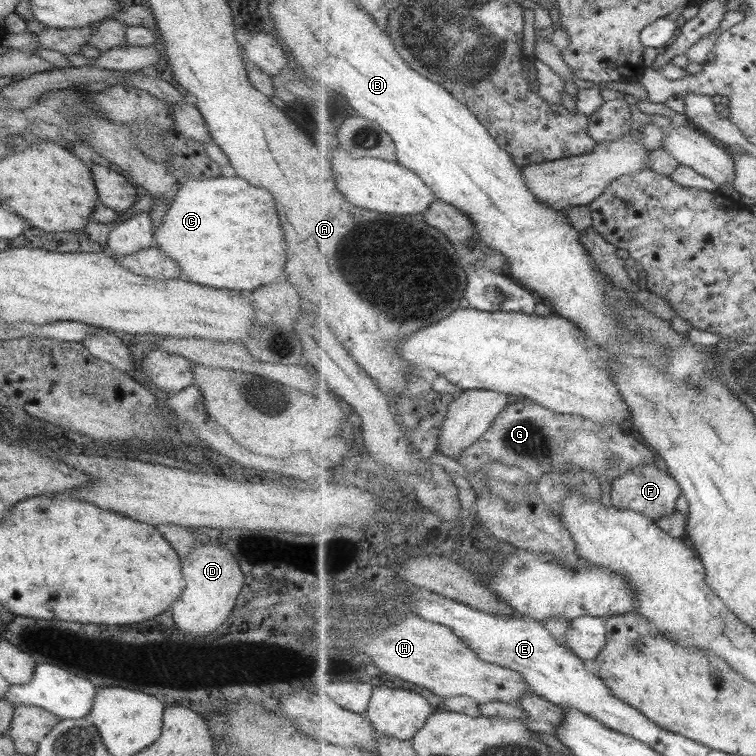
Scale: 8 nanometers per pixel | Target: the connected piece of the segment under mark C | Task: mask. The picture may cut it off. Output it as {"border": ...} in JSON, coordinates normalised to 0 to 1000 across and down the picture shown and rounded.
{"border":[[[295,234],[242,243],[206,307],[206,327],[235,347],[249,370],[304,384],[339,384],[376,362],[378,317],[362,262],[325,237]]]}

